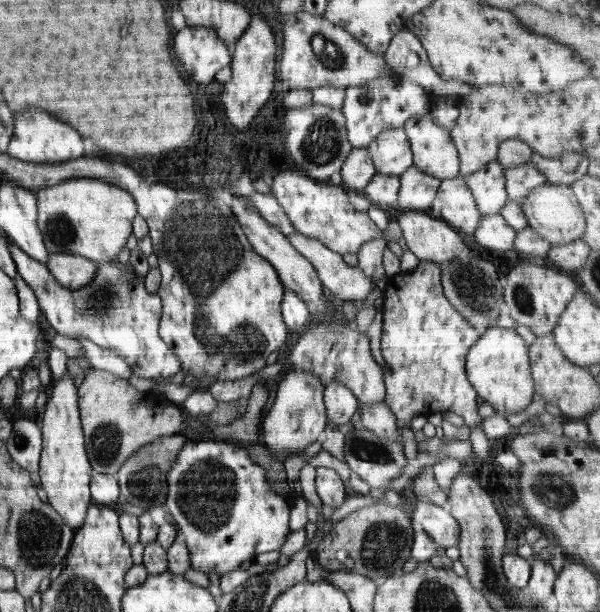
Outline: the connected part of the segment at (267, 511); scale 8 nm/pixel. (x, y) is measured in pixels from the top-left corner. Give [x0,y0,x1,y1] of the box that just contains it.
[166,439,291,577]

